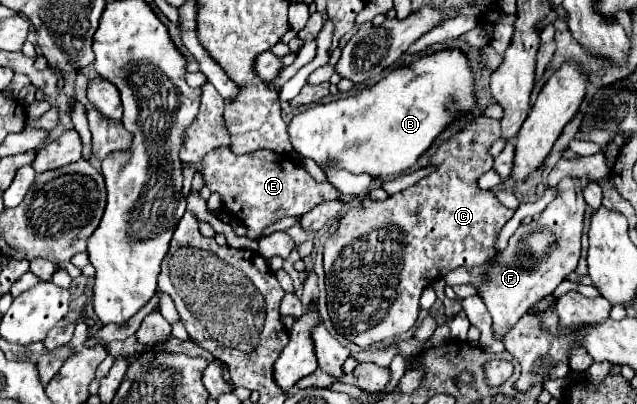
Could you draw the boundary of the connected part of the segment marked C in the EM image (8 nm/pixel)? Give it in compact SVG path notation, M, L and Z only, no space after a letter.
M472 118L460 132L450 140L442 142L430 164L436 166L432 174L422 178L418 184L388 196L386 200L372 200L368 194L340 218L336 232L324 244L324 272L328 292L328 314L338 334L346 340L368 348L388 338L396 338L408 332L418 318L420 294L434 280L444 278L454 268L468 264L480 266L494 254L494 240L502 226L512 218L514 210L500 204L492 192L478 188L478 178L492 168L492 156L488 148L500 138L500 124L492 118Z

